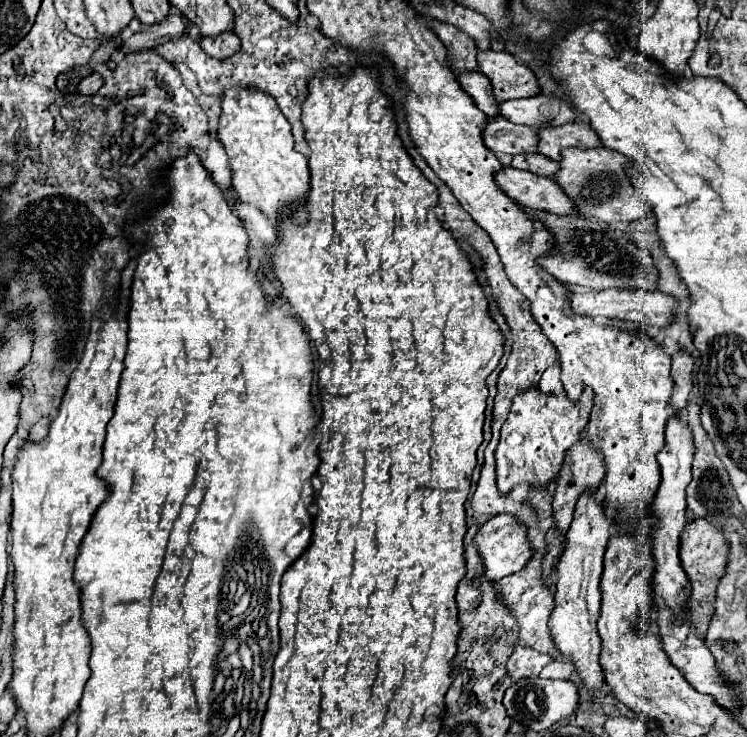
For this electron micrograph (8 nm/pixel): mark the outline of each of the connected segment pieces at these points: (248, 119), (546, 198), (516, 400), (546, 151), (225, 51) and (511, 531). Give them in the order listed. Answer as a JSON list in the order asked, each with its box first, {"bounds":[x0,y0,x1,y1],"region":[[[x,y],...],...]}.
[{"bounds":[218,88,308,224],"region":[[[226,88],[222,96],[222,114],[220,114],[220,124],[218,124],[218,140],[224,144],[224,150],[230,158],[232,164],[232,178],[234,178],[234,188],[238,196],[244,202],[250,202],[258,206],[262,212],[266,212],[274,224],[278,224],[278,214],[284,206],[294,204],[304,200],[304,194],[308,194],[308,160],[294,150],[294,140],[292,140],[292,130],[290,124],[286,122],[284,114],[280,112],[276,100],[266,94],[260,88]]]},{"bounds":[496,166,580,216],"region":[[[506,166],[496,174],[496,184],[524,208],[544,210],[560,216],[580,216],[580,212],[574,208],[574,202],[566,198],[564,190],[552,178],[542,178],[526,170]]]},{"bounds":[494,388,594,494],"region":[[[528,388],[512,398],[508,420],[502,426],[500,444],[494,450],[498,490],[508,494],[514,486],[526,482],[530,486],[548,486],[558,476],[566,450],[580,438],[582,428],[588,422],[594,394],[584,388],[574,402],[566,394],[544,394],[538,388]]]},{"bounds":[536,122,600,162],"region":[[[572,122],[566,126],[558,128],[540,128],[536,130],[540,136],[538,142],[538,152],[548,156],[550,160],[560,162],[560,152],[562,148],[598,148],[600,138],[598,134],[590,128],[588,122]]]},{"bounds":[200,32,238,58],"region":[[[222,32],[214,38],[202,36],[200,46],[214,58],[228,58],[230,54],[234,54],[234,50],[238,50],[238,38],[234,38],[234,32]]]},{"bounds":[476,514,534,580],"region":[[[512,514],[494,516],[490,522],[486,522],[486,526],[476,536],[476,548],[484,562],[486,576],[494,578],[494,580],[500,580],[504,576],[520,572],[534,554],[534,548],[530,546],[528,536],[526,536],[526,526]]]}]

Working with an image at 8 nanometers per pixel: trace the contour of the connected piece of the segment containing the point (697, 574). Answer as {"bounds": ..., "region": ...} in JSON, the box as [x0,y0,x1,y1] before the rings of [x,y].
{"bounds":[680,518,730,638],"region":[[[698,518],[694,522],[686,524],[686,530],[682,534],[682,546],[680,546],[680,558],[682,558],[682,566],[692,582],[692,594],[690,594],[690,620],[694,622],[694,626],[698,628],[698,634],[704,638],[708,632],[708,624],[714,616],[714,600],[716,600],[716,588],[720,578],[724,576],[726,570],[726,562],[728,562],[728,552],[730,546],[726,542],[726,538],[722,536],[722,532],[712,526],[708,520]]]}

